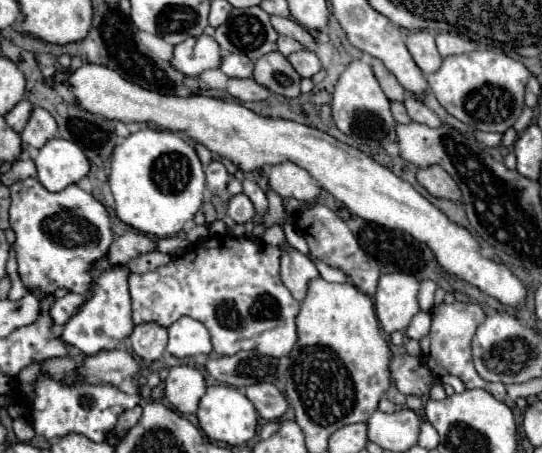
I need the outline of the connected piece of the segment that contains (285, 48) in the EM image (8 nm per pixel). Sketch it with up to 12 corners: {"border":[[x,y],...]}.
{"border":[[278,36],[278,52],[290,56],[304,50],[300,42]]}

